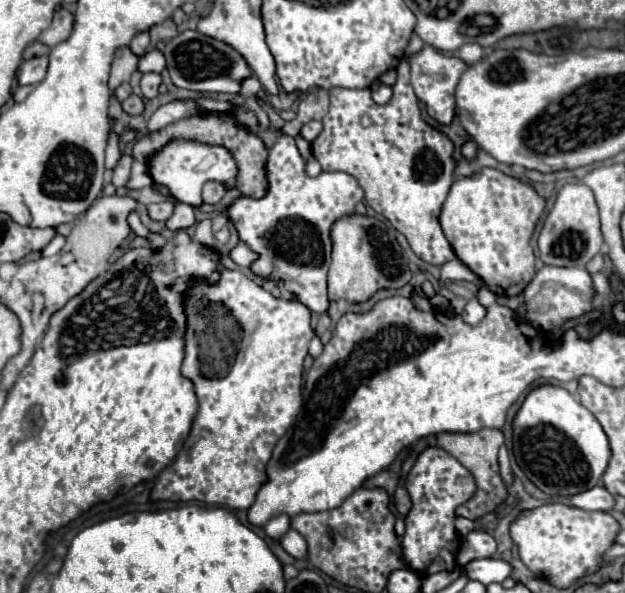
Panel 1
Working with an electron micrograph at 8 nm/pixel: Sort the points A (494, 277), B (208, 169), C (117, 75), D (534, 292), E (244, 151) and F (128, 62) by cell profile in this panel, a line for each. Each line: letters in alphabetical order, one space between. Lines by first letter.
A
B
C F
D
E

